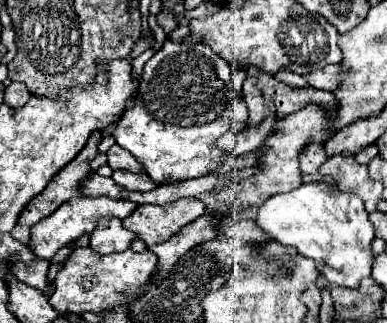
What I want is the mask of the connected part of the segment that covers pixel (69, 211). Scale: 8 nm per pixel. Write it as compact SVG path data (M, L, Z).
M78 196L72 198L68 202L64 202L64 206L60 206L54 214L50 214L48 218L44 218L42 222L38 222L36 226L32 226L32 240L30 240L30 248L36 256L40 256L42 260L52 260L52 256L66 244L78 240L82 234L92 232L96 228L96 224L102 218L120 218L124 220L128 214L132 214L132 210L136 210L138 204L136 202L128 202L128 198L108 198L108 196L100 196L100 198L88 198L88 196Z

